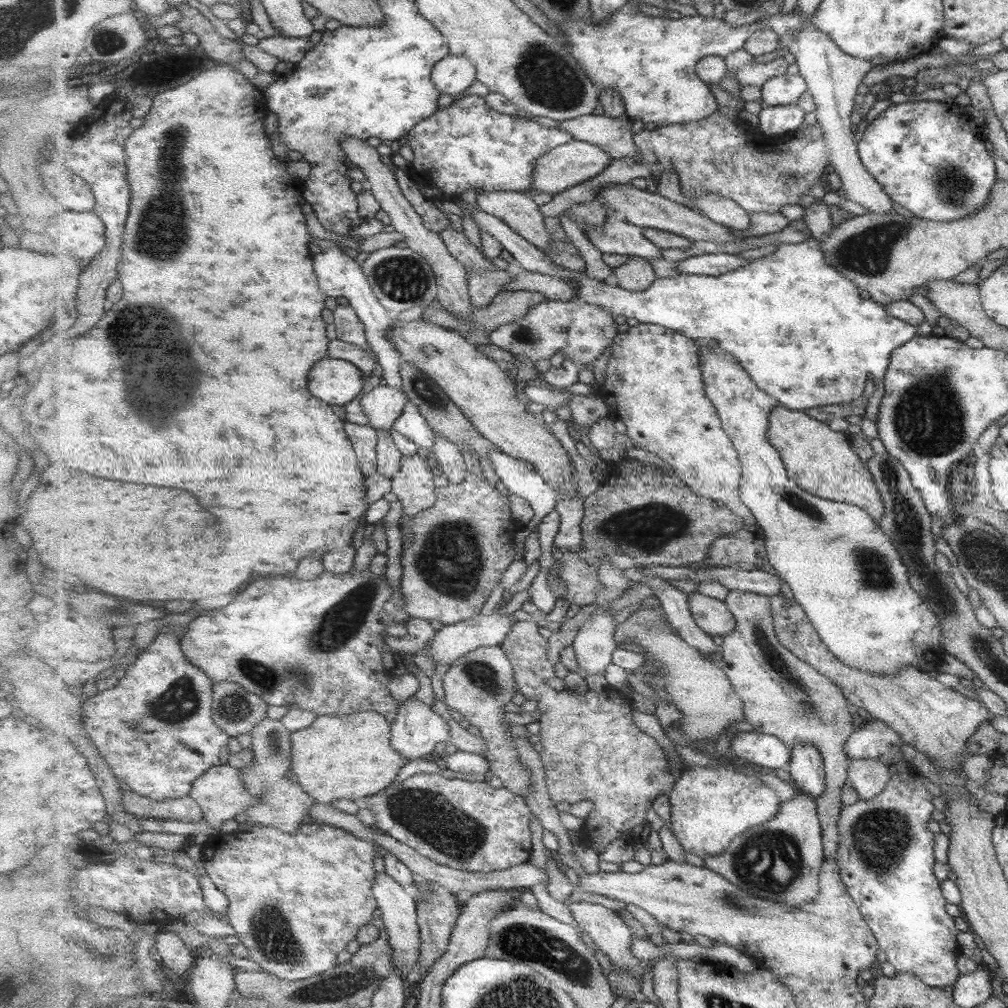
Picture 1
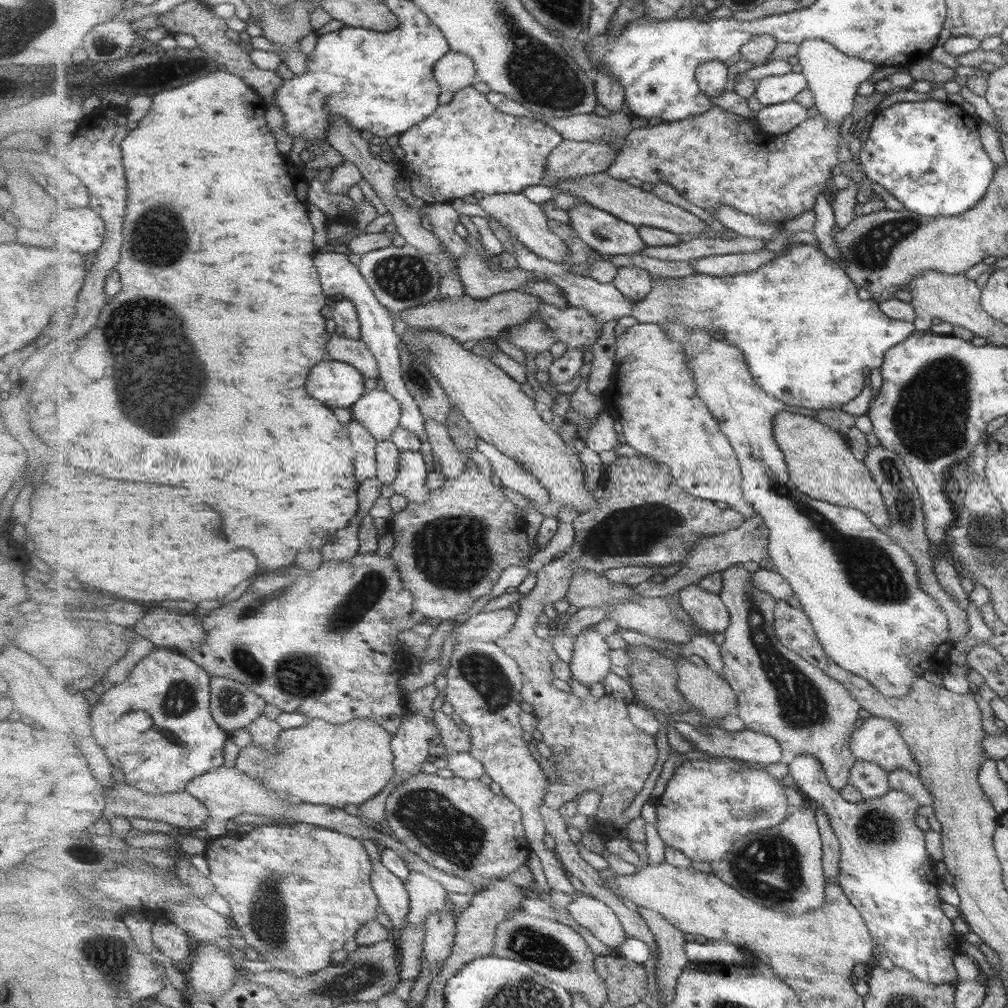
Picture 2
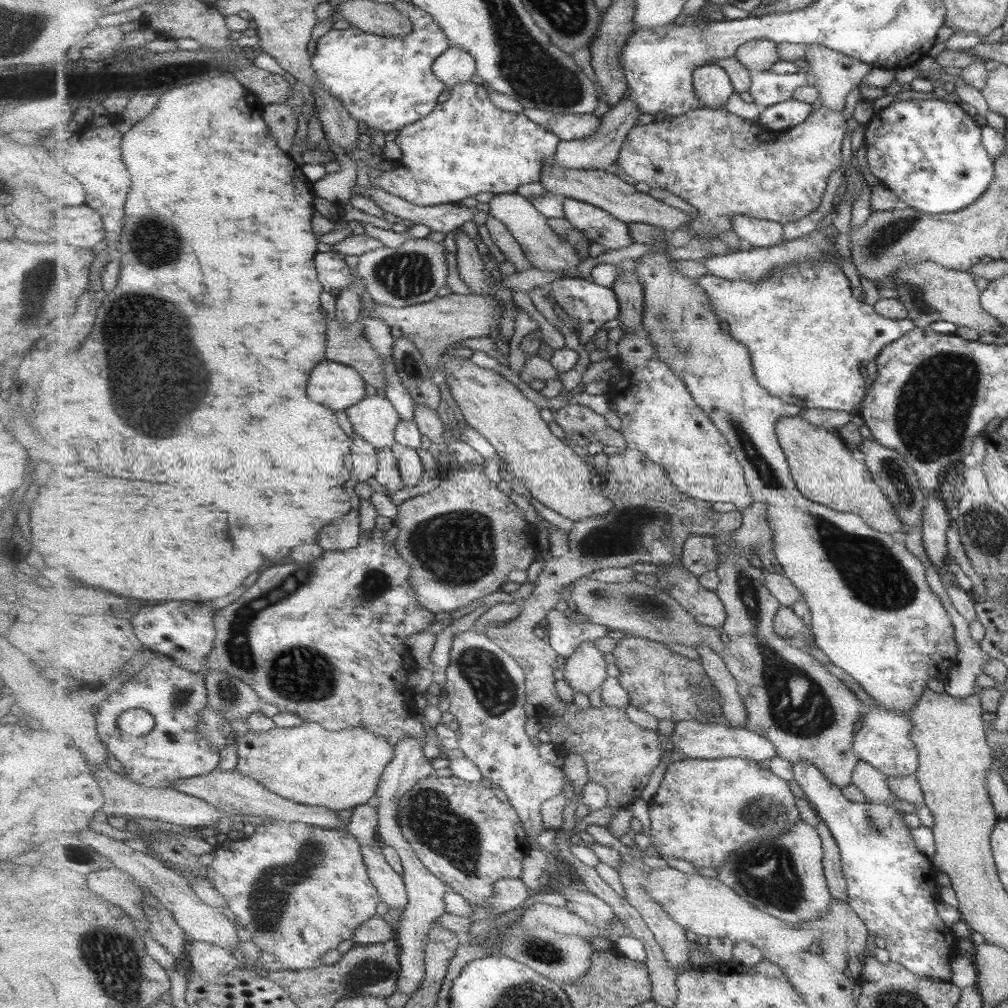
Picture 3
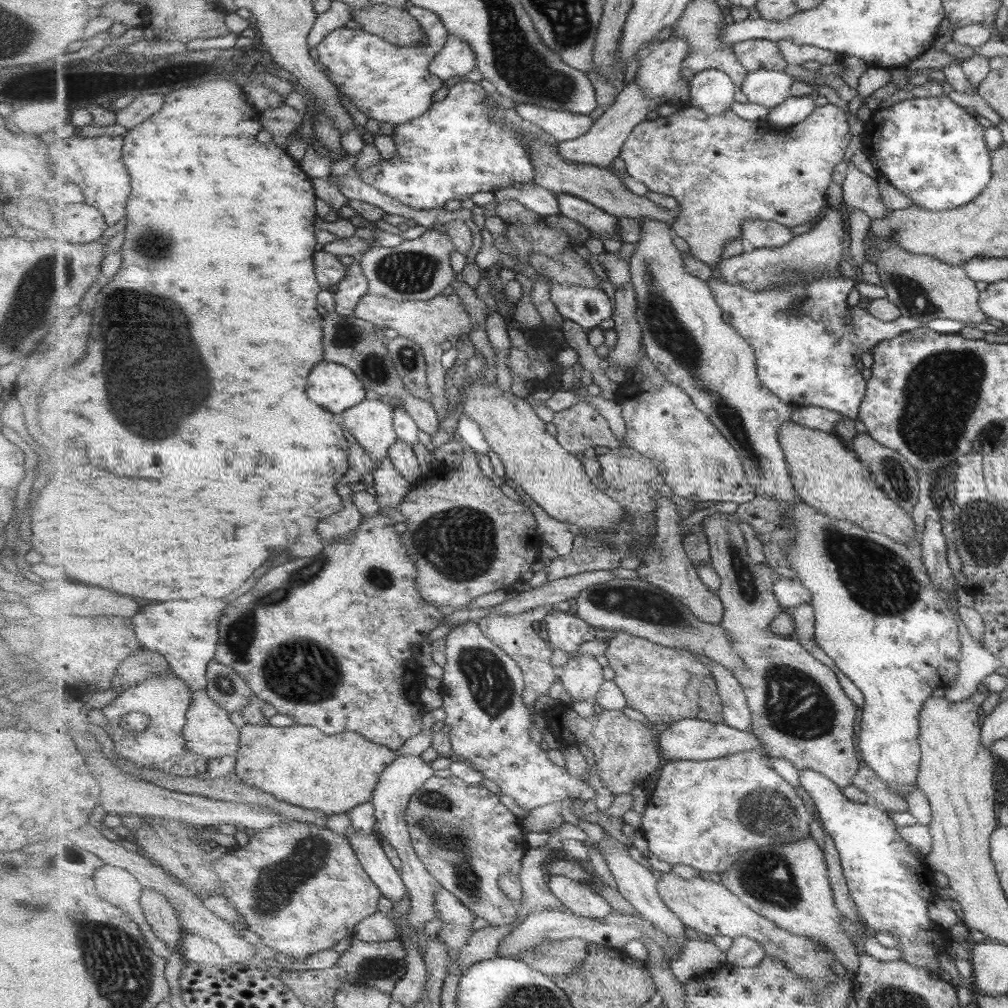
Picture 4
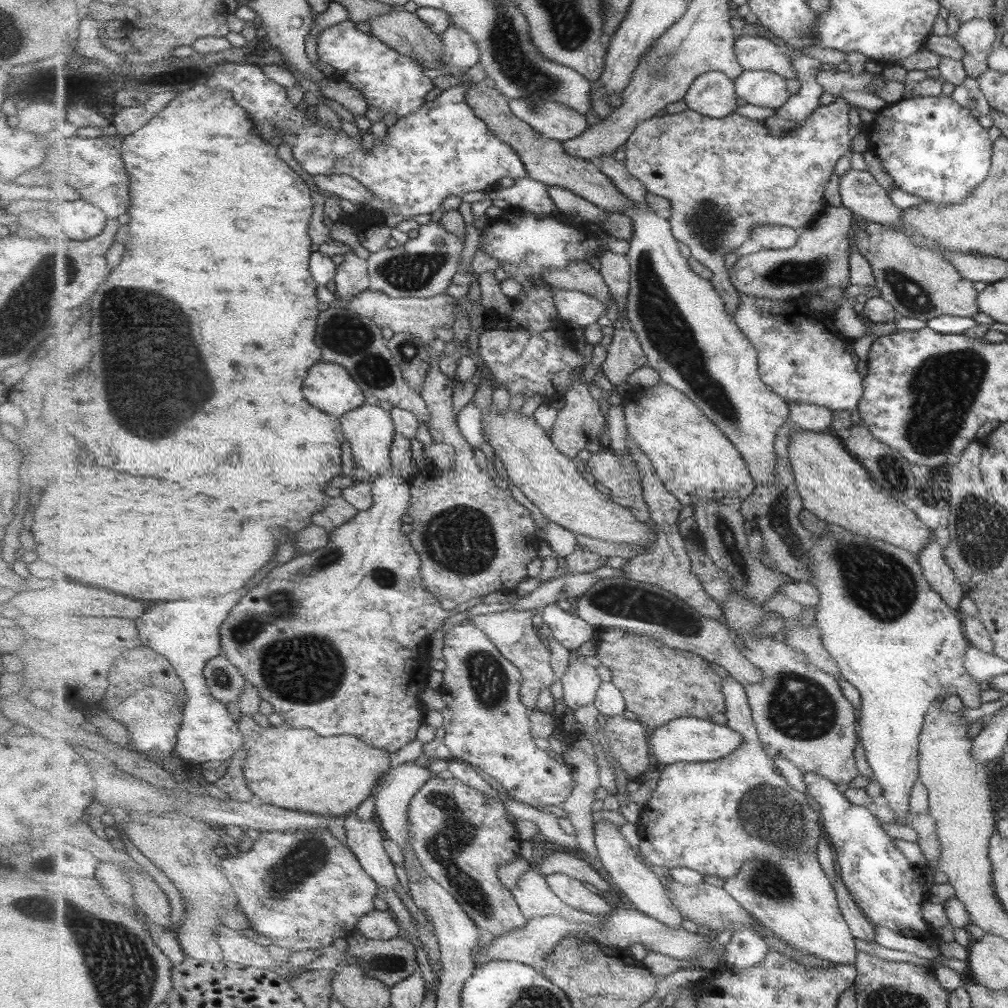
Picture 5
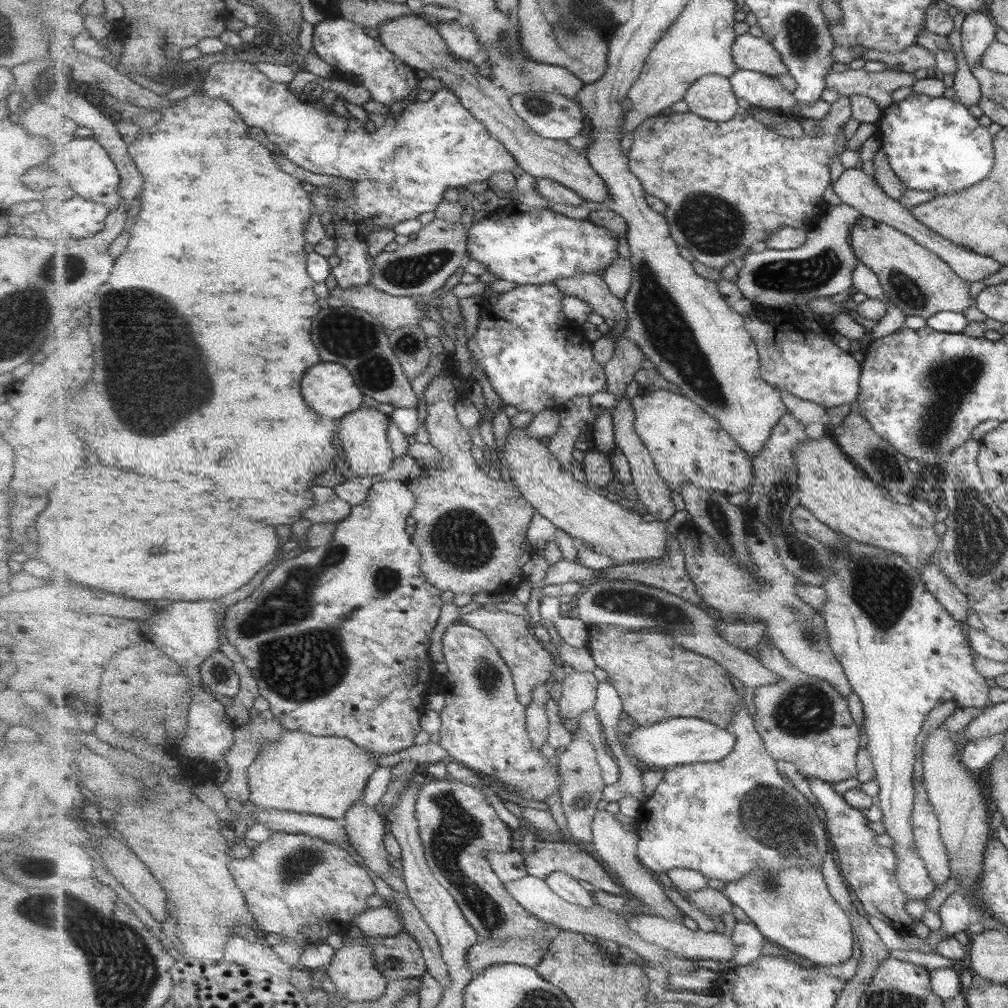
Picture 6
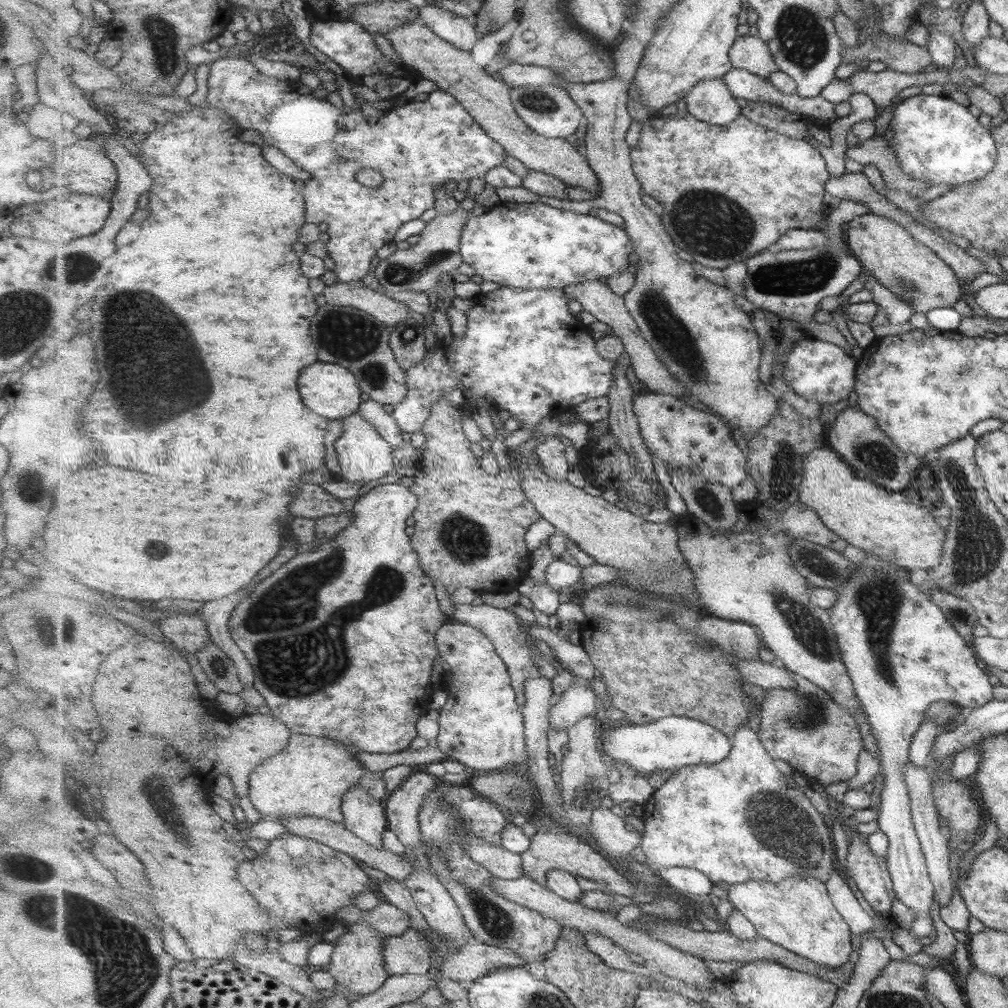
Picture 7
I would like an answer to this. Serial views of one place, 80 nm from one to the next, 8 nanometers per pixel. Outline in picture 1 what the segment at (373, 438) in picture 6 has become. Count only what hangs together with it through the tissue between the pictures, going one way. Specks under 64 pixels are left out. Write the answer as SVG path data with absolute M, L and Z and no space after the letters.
M383 383L362 398L362 407L373 428L391 431L408 405L408 400L403 389Z

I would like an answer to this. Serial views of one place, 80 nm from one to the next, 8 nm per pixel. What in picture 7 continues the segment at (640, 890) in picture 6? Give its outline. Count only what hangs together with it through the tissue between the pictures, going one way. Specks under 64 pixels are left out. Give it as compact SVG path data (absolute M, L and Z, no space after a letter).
M604 807L597 809L592 816L591 837L607 858L617 858L623 862L633 859L632 850L642 842L639 832L627 831L625 819Z

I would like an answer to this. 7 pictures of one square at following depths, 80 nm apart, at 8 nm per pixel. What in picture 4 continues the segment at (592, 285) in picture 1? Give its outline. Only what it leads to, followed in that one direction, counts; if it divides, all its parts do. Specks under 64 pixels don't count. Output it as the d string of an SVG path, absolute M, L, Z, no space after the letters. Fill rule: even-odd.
M849 272L840 276L823 273L820 278L802 284L776 286L772 290L749 290L741 284L729 284L721 277L709 277L707 282L714 290L715 298L732 325L754 346L758 358L758 375L763 384L770 388L783 402L795 406L820 406L839 412L852 419L859 416L859 405L862 404L865 380L859 380L857 355L862 350L874 347L882 340L919 328L916 318L899 315L895 320L881 322L865 309L850 310L847 299L855 288L858 279ZM553 284L551 298L565 318L580 324L587 332L599 326L603 320L612 318L614 315L615 303L603 288L587 288L585 286L573 286L572 284Z

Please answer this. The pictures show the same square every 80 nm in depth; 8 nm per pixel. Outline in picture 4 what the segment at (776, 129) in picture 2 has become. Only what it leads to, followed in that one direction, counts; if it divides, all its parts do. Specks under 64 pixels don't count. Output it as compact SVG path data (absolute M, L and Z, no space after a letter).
M815 95L789 98L783 104L770 109L767 121L774 127L793 127L807 121L818 107Z

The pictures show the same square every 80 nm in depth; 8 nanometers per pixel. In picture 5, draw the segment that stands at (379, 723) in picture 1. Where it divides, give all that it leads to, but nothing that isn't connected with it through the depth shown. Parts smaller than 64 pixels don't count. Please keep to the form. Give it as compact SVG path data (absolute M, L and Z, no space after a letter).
M243 712L238 725L247 748L244 773L258 803L346 819L372 795L382 774L390 770L393 754L355 736L325 738L313 729L288 725L265 728Z

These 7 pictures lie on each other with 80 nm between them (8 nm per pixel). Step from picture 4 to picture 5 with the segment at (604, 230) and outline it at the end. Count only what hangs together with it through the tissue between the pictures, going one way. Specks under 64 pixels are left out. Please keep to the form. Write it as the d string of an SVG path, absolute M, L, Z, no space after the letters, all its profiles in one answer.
M549 185L548 191L558 210L567 215L579 215L584 218L585 223L595 223L598 226L606 217L607 211L562 186Z

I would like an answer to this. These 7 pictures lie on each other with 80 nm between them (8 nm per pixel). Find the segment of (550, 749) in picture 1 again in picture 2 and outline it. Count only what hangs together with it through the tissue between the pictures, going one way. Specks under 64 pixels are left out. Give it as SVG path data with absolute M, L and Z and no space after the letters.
M645 455L621 456L617 460L629 460L629 462L613 462L611 474L615 476L604 477L598 484L598 489L593 492L597 498L597 505L593 509L581 514L573 521L575 527L575 544L571 550L561 556L557 556L537 571L537 583L533 590L527 593L524 601L518 606L519 618L513 625L507 636L499 637L496 643L503 647L522 668L524 674L524 687L522 690L524 700L533 708L533 714L537 718L537 728L542 733L543 742L551 748L552 756L550 761L555 763L559 774L557 781L552 781L550 793L546 796L546 805L553 810L559 810L565 802L577 799L585 790L595 790L602 800L596 812L597 818L601 821L595 825L597 833L607 838L612 838L615 824L619 818L623 818L625 810L631 808L635 802L635 796L645 790L647 778L651 778L655 766L659 764L659 750L655 736L647 734L634 725L631 720L628 705L610 696L603 695L601 698L587 695L581 699L571 692L559 690L555 682L555 674L551 666L557 662L557 651L550 638L539 638L535 634L535 628L540 626L539 616L545 613L547 605L563 601L570 591L570 582L574 572L580 568L586 568L599 574L606 570L624 566L647 566L663 567L675 562L683 562L688 554L695 548L696 542L711 535L720 535L739 529L743 526L745 518L743 514L735 509L725 509L715 506L712 501L707 501L683 491L671 475L670 468L662 463L656 462Z

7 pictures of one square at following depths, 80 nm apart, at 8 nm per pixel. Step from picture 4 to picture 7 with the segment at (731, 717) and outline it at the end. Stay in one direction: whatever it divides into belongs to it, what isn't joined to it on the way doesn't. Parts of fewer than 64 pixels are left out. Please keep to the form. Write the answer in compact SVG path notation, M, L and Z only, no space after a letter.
M746 724L744 726L740 726L740 729L734 734L732 737L732 750L731 755L729 755L725 760L722 760L721 762L717 764L707 764L703 763L700 765L691 765L687 766L685 768L681 768L667 779L654 793L653 796L643 804L643 821L644 821L644 833L642 835L642 845L644 848L644 851L646 852L646 857L648 856L648 864L649 866L654 870L658 871L661 867L670 867L670 866L682 866L687 868L694 868L697 870L700 870L701 872L704 872L713 882L726 882L729 885L735 885L735 884L743 884L744 882L747 882L749 880L768 880L769 882L783 882L784 880L787 880L788 878L793 878L794 876L812 876L813 878L821 878L823 882L827 882L831 878L831 873L836 870L835 869L835 844L839 842L839 838L837 836L832 836L831 838L831 832L836 832L835 830L828 830L827 824L825 824L825 818L819 813L819 810L811 804L811 800L805 796L803 790L797 790L797 789L790 789L789 786L787 786L787 780L785 780L785 776L777 770L777 766L773 764L774 758L769 754L769 752L766 750L766 747L763 745L762 739L760 738L760 733L755 733L753 730L749 729Z

